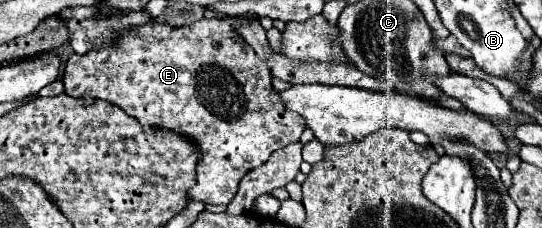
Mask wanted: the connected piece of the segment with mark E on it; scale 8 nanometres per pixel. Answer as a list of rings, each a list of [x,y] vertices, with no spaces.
[[[213,19],[195,21],[189,29],[145,25],[125,33],[115,47],[71,55],[63,73],[63,85],[67,95],[111,101],[143,125],[173,129],[195,141],[201,149],[201,161],[197,167],[197,185],[189,191],[189,197],[211,205],[231,203],[241,177],[261,165],[273,151],[289,145],[289,141],[297,141],[305,129],[305,121],[301,121],[297,113],[277,113],[277,109],[273,109],[275,89],[271,87],[267,63],[237,37],[231,25]]]

